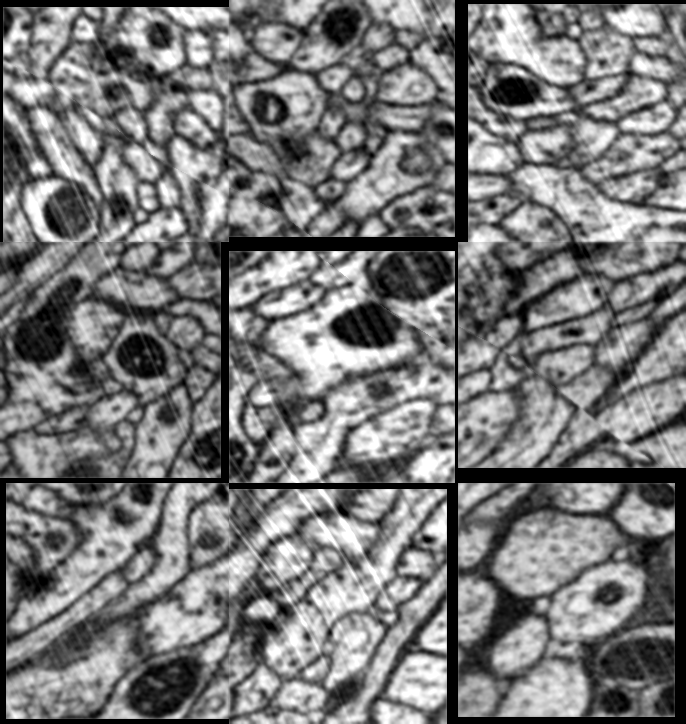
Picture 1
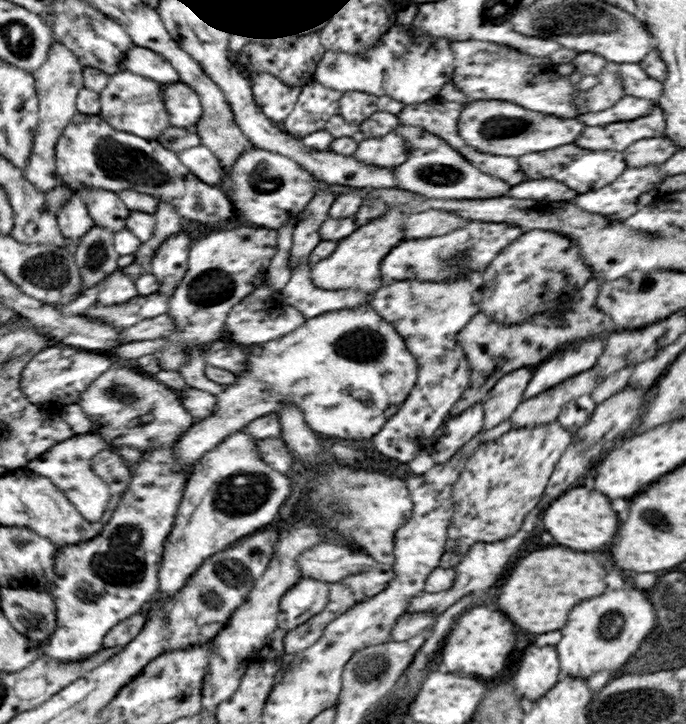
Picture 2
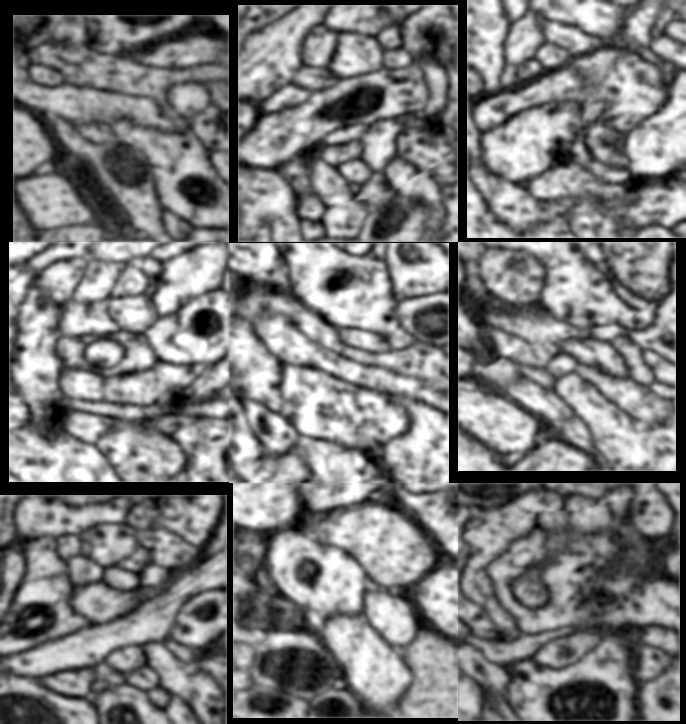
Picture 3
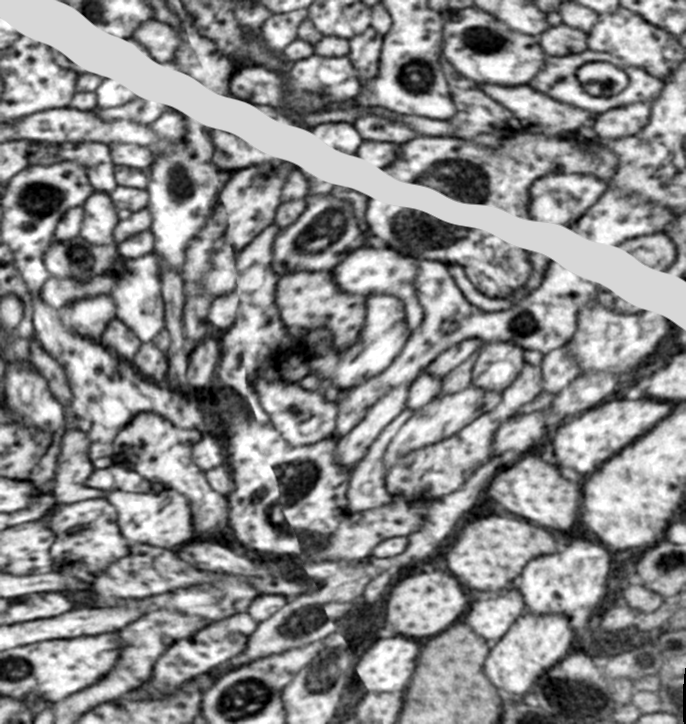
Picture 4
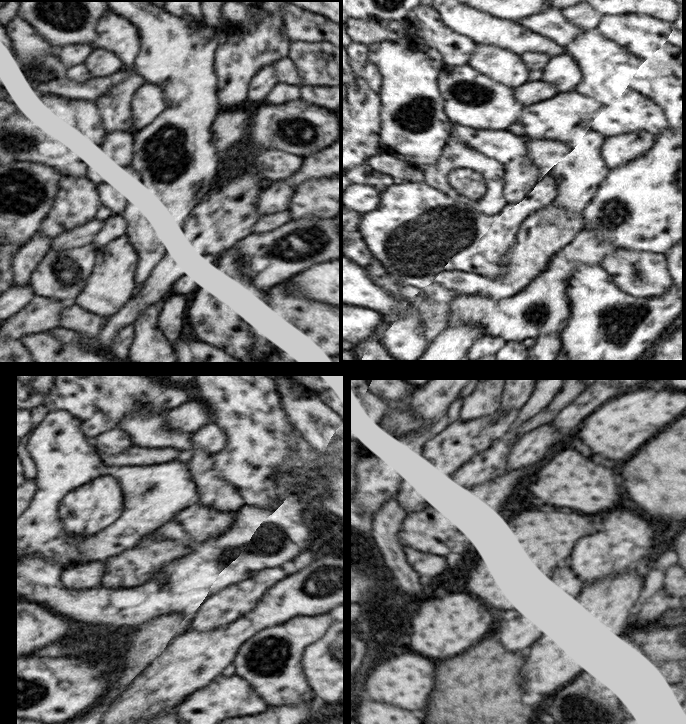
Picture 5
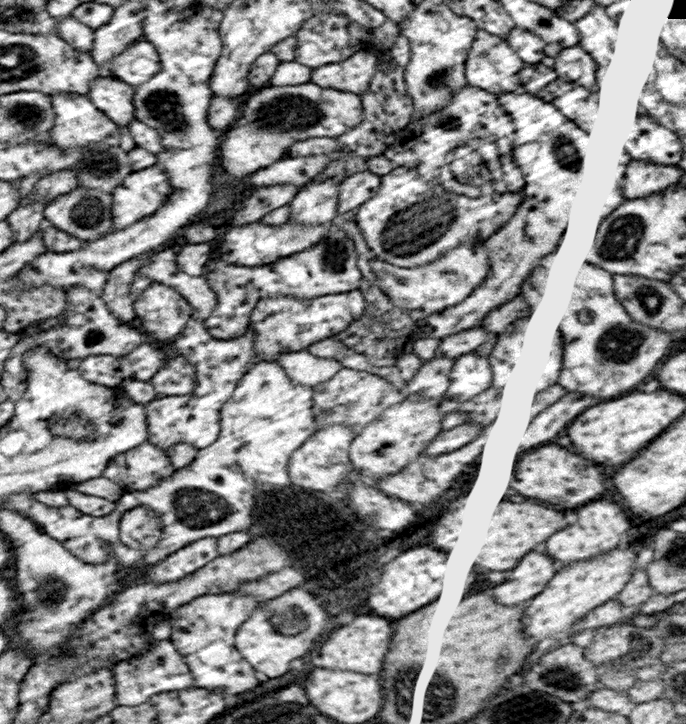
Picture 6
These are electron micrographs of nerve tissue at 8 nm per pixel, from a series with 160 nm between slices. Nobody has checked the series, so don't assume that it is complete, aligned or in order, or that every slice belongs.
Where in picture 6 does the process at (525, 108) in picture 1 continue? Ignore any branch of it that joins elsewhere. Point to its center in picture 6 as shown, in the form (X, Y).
(490, 64)

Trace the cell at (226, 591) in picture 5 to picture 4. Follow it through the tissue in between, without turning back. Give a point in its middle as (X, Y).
(191, 657)

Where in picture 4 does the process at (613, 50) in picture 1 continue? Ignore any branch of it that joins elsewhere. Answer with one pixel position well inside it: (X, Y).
(561, 40)

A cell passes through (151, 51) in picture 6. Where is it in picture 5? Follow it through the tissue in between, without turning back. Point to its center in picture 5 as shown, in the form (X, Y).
(148, 103)

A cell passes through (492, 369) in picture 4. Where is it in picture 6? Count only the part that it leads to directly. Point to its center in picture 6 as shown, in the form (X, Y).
(472, 374)

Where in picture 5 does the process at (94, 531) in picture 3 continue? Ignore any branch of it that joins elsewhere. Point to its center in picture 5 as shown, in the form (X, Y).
(327, 64)

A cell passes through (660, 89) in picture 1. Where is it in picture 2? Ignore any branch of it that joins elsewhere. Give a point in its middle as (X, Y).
(616, 136)

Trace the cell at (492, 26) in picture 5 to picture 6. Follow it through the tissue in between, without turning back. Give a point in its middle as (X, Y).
(551, 28)

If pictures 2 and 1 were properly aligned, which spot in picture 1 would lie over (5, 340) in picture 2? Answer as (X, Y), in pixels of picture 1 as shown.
(31, 294)

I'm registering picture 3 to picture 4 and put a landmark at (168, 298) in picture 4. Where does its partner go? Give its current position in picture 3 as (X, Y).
(511, 23)

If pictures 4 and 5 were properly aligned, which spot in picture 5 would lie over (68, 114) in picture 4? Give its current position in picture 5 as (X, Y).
(65, 84)

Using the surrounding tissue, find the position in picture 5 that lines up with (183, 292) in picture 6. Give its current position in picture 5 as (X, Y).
(163, 344)

